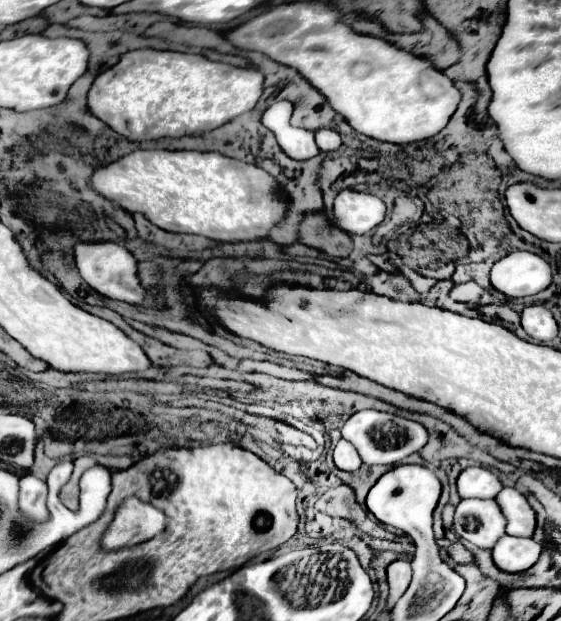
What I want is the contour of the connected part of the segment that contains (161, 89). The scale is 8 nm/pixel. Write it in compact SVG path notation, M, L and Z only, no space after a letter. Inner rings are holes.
M139 49L125 53L117 65L103 71L95 79L87 101L91 113L99 117L103 123L107 123L119 135L131 141L155 141L161 137L193 135L195 131L213 131L229 123L231 119L239 117L241 113L251 111L259 97L263 95L263 79L265 77L261 71L217 63L203 55Z

